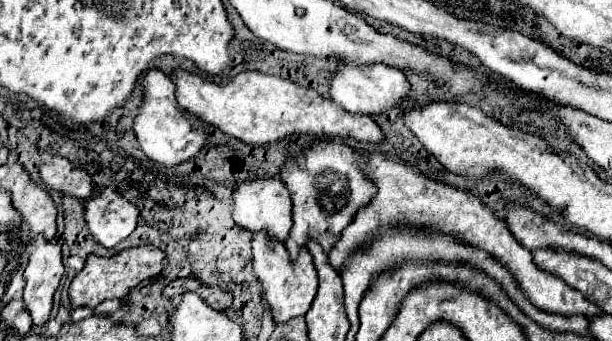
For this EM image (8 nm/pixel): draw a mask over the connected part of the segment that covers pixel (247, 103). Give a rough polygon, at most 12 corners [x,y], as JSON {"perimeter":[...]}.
{"perimeter":[[255,71],[175,73],[177,101],[247,145],[383,143],[317,91]]}

